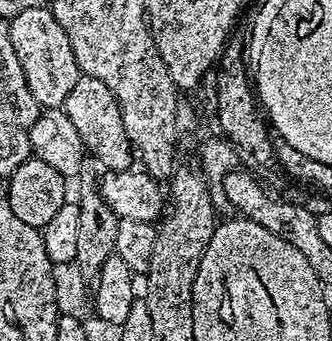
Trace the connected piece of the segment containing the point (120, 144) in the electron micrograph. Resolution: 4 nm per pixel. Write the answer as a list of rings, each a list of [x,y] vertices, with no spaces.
[[[82,74],[71,90],[71,96],[67,96],[63,109],[67,116],[71,116],[71,124],[75,124],[75,128],[83,136],[86,151],[92,157],[94,154],[105,165],[106,171],[127,170],[134,165],[135,146],[129,139],[129,133],[125,131],[117,97],[107,84],[103,84],[103,80],[95,80],[95,76],[90,74]]]

